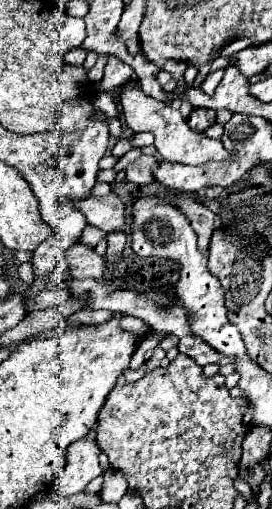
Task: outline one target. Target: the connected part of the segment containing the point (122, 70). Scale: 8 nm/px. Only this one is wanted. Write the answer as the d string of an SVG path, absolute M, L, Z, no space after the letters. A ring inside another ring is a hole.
M109 55L109 63L105 67L105 77L101 81L103 91L111 93L113 89L119 89L119 87L127 85L131 81L131 73L133 73L133 69L127 63L123 63L121 59L117 59L115 55L113 57Z

